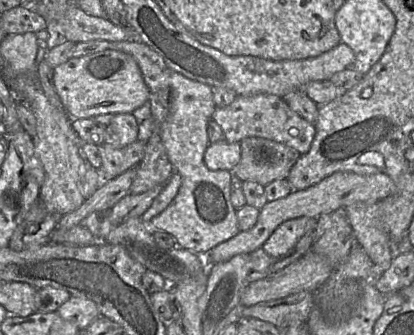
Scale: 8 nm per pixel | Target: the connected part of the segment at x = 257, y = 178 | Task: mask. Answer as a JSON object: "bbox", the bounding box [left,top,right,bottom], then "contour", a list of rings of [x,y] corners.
{"bbox":[232,137,302,186],"contour":[[[260,137],[242,140],[241,159],[232,171],[242,181],[267,186],[275,180],[287,179],[289,172],[302,156],[285,144]]]}

